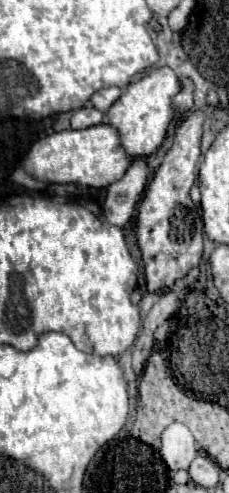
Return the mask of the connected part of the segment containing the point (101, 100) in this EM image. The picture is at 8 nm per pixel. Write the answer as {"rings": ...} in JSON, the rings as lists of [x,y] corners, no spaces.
{"rings":[[[112,86],[112,88],[106,88],[106,90],[98,90],[98,94],[94,94],[94,96],[90,98],[90,102],[92,102],[98,110],[108,112],[108,108],[118,100],[120,94],[122,94],[122,90],[116,88],[116,86]]]}

